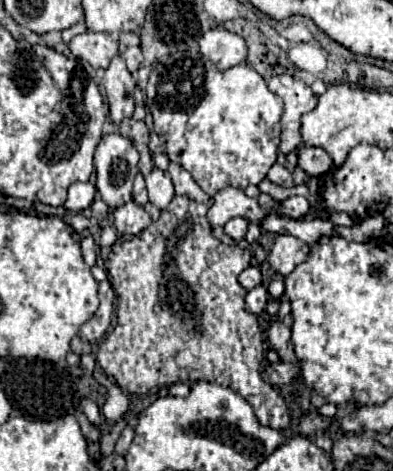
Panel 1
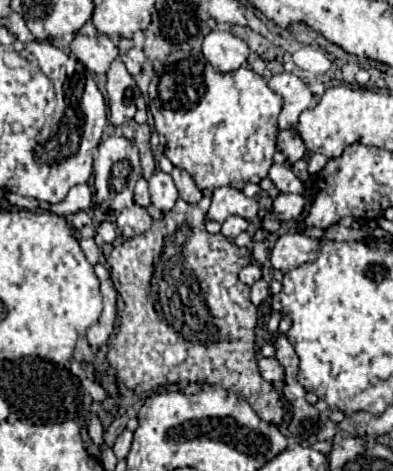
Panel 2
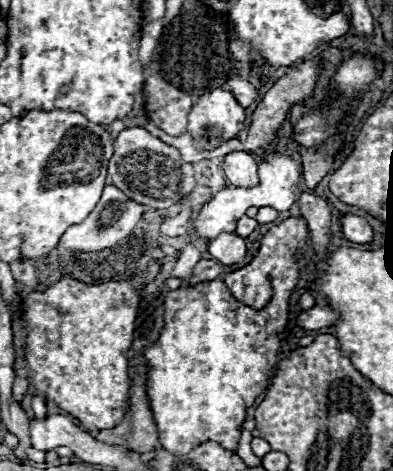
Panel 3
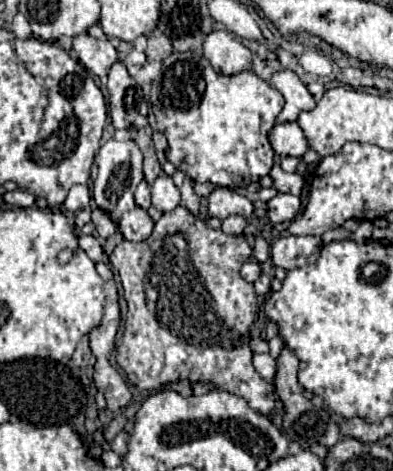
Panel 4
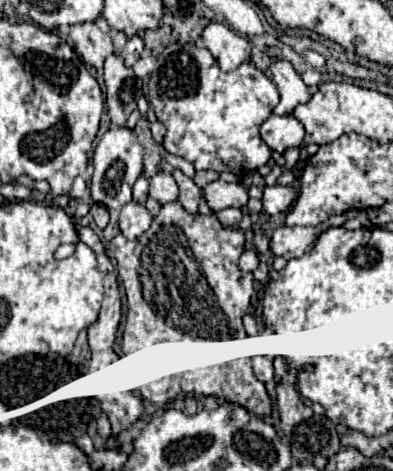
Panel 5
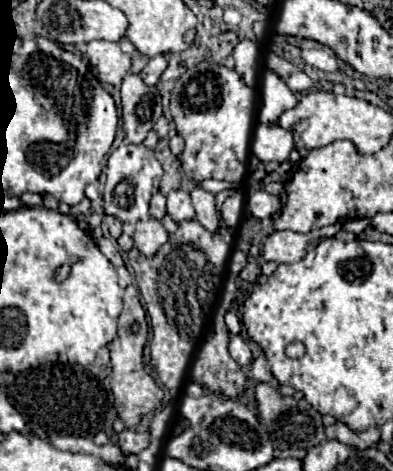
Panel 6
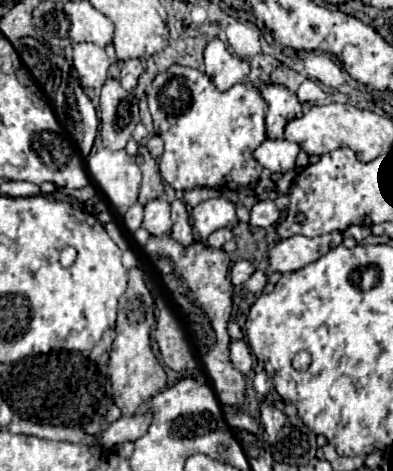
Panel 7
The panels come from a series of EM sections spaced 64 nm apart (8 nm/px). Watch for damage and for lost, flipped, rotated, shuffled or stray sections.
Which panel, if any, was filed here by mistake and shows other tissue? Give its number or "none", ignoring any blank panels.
3

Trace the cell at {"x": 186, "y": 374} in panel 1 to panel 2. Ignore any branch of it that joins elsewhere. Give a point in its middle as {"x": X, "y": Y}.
{"x": 187, "y": 317}

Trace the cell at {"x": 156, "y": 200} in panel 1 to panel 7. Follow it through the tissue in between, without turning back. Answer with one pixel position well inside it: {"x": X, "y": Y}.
{"x": 157, "y": 221}

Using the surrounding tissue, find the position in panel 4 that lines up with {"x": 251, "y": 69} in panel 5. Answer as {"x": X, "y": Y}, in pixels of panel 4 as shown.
{"x": 254, "y": 79}

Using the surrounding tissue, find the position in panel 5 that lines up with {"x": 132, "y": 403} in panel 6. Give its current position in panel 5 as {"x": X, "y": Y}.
{"x": 119, "y": 412}

